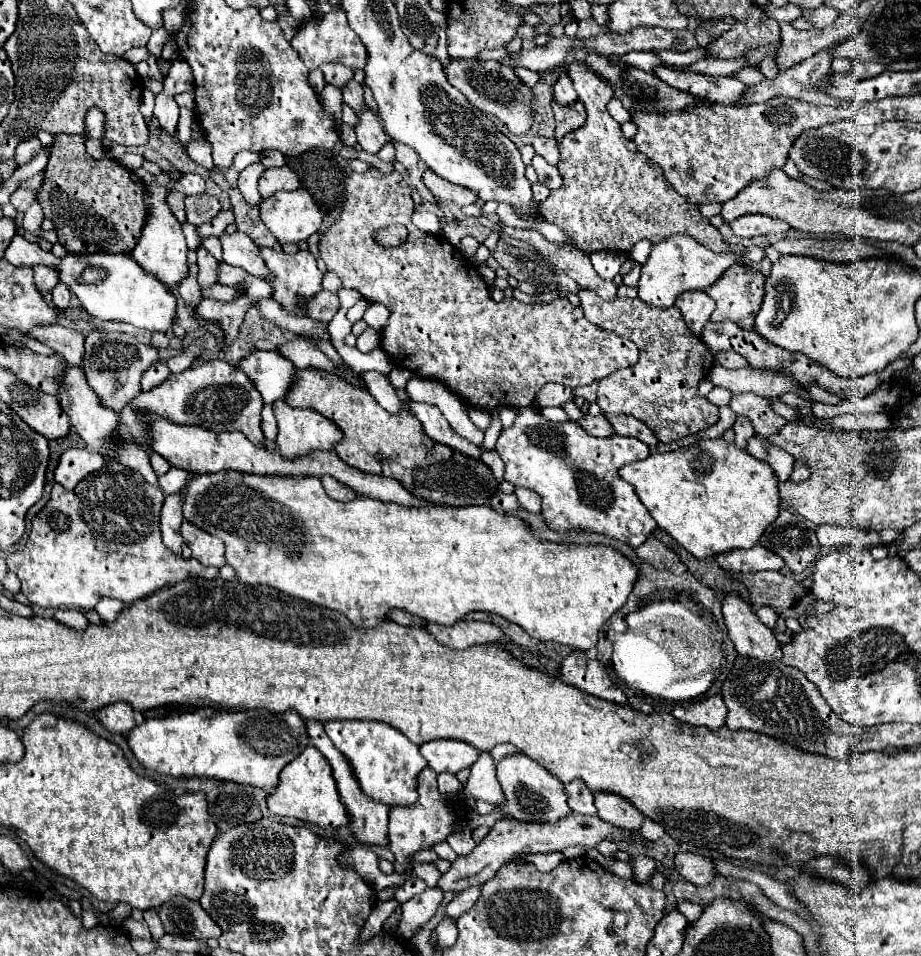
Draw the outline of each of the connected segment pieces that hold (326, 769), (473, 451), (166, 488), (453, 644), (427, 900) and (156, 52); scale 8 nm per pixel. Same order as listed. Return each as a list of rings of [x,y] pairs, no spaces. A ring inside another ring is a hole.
[[[307,746],[293,762],[289,762],[285,766],[285,770],[279,774],[279,780],[281,782],[275,788],[275,792],[271,796],[267,796],[267,804],[273,814],[297,818],[297,820],[311,822],[315,826],[329,828],[329,830],[351,824],[351,816],[345,812],[345,806],[339,798],[333,770],[317,748]]]
[[[409,400],[407,406],[409,406],[411,414],[417,420],[421,420],[425,434],[431,436],[435,442],[451,446],[451,448],[455,448],[455,450],[471,456],[471,458],[479,458],[479,448],[473,442],[469,442],[467,438],[459,436],[449,426],[449,422],[443,418],[443,414],[441,414],[441,410],[437,406],[433,406],[433,404],[421,404],[421,402],[413,402],[413,400]]]
[[[169,468],[167,474],[159,476],[159,486],[165,494],[181,492],[193,476],[195,476],[193,472],[187,472],[187,470],[181,470],[181,468]]]
[[[459,620],[455,622],[455,626],[439,626],[435,622],[425,622],[423,628],[435,640],[449,648],[467,648],[471,644],[497,644],[507,640],[507,636],[495,624],[489,622]]]
[[[425,888],[421,894],[417,894],[415,898],[407,900],[401,908],[403,908],[403,916],[399,922],[399,932],[405,938],[411,938],[413,930],[419,926],[425,926],[435,914],[437,908],[443,902],[443,890],[435,888]]]
[[[163,26],[152,31],[152,34],[146,45],[148,51],[155,57],[159,58],[161,56],[161,51],[166,42],[167,36],[168,33]]]

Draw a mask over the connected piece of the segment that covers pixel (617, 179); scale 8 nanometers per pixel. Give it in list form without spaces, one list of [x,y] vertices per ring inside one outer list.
[[[583,62],[567,64],[567,70],[579,100],[585,104],[587,120],[579,130],[559,140],[561,160],[557,168],[563,176],[563,186],[553,190],[541,204],[541,216],[557,224],[571,244],[587,256],[601,250],[627,254],[643,238],[657,244],[673,234],[691,236],[713,252],[735,250],[735,256],[741,256],[745,246],[727,244],[721,232],[711,226],[707,218],[703,220],[699,206],[671,190],[661,168],[645,154],[639,154],[635,142],[621,134],[621,124],[607,112],[607,102],[613,98],[613,90],[607,82]]]

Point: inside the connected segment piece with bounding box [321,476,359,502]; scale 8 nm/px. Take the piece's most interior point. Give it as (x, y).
(337, 491)

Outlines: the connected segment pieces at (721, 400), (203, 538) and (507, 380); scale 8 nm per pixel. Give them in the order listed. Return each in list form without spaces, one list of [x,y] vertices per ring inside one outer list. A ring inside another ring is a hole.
[[[715,386],[709,394],[707,394],[707,400],[711,400],[711,404],[715,404],[715,406],[727,406],[729,402],[731,402],[731,392],[729,390],[725,390],[725,388],[721,388],[721,386]]]
[[[187,520],[181,526],[181,536],[185,544],[193,550],[193,558],[197,558],[203,566],[215,566],[215,568],[225,566],[223,540],[199,530],[195,524]]]
[[[369,168],[363,174],[347,176],[345,200],[339,208],[339,216],[319,240],[321,258],[327,268],[343,280],[343,288],[359,290],[365,300],[389,308],[391,316],[387,328],[381,332],[381,348],[389,354],[393,366],[409,368],[419,376],[437,378],[473,406],[495,408],[529,406],[535,400],[535,392],[547,382],[577,388],[637,362],[639,350],[629,338],[599,330],[585,318],[583,310],[573,306],[567,298],[555,298],[549,304],[523,304],[515,298],[499,304],[493,302],[485,280],[469,258],[453,248],[443,236],[431,236],[417,230],[411,222],[413,210],[411,188],[399,172],[383,174],[377,168]],[[397,224],[405,226],[409,232],[403,244],[383,246],[375,240],[377,230]]]

